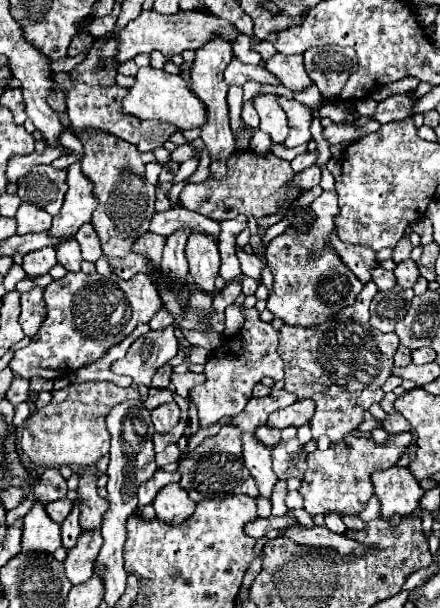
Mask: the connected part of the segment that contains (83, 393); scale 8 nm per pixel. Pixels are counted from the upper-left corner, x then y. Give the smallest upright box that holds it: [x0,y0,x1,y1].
[21,382,141,468]

